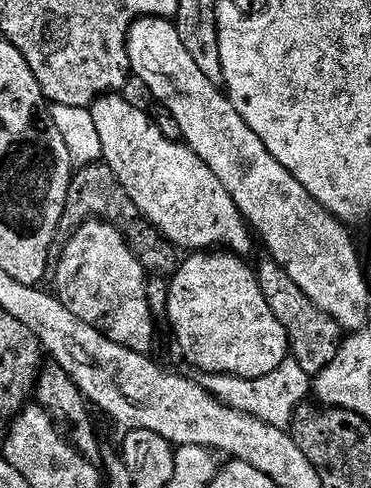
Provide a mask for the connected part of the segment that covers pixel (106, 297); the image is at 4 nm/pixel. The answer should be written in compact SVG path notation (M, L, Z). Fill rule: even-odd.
M87 220L77 226L67 238L70 239L67 240L62 255L59 258L57 255L56 258L56 270L58 266L56 293L60 301L76 316L80 316L84 324L92 324L116 344L149 355L150 349L154 346L156 315L150 310L146 295L148 271L141 257L132 249L125 233L113 221Z

